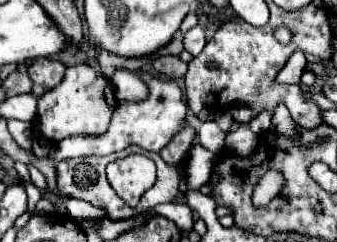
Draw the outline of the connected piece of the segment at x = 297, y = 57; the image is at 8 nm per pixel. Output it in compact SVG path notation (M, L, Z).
M294 51L294 53L290 55L288 63L284 65L284 69L278 73L276 83L298 83L306 64L307 60L304 53L302 53L302 51Z

